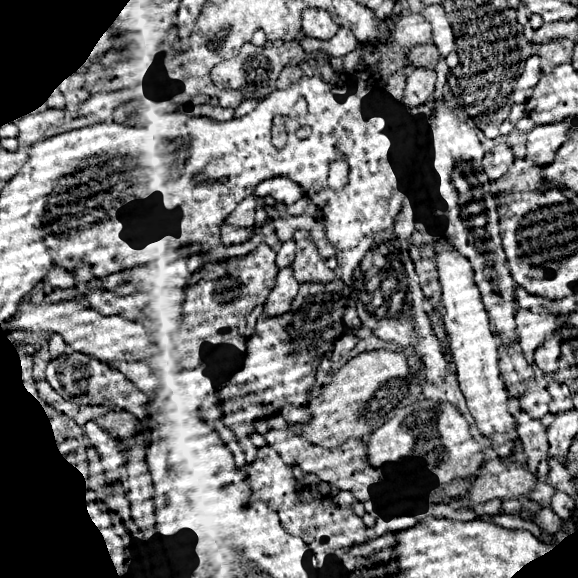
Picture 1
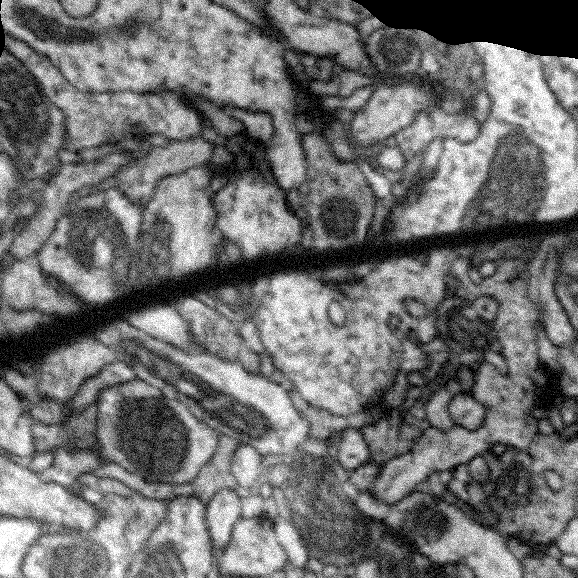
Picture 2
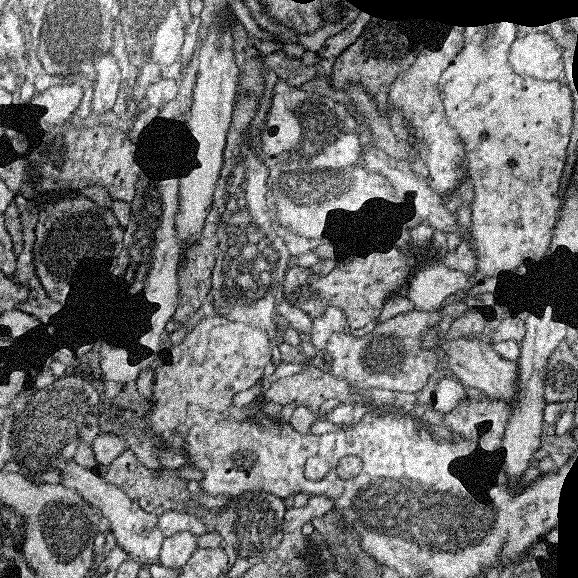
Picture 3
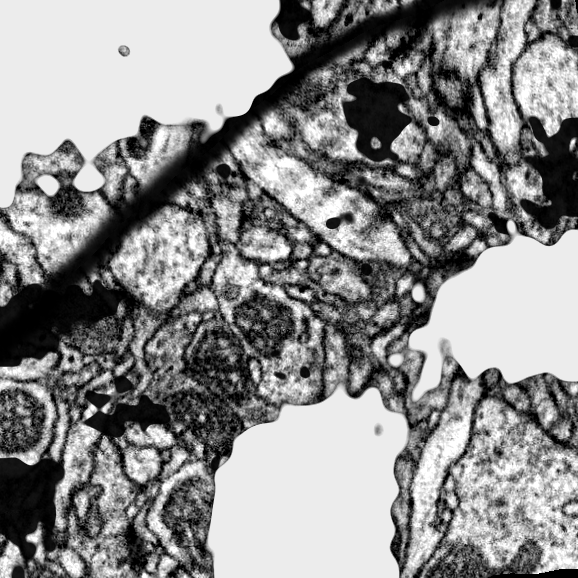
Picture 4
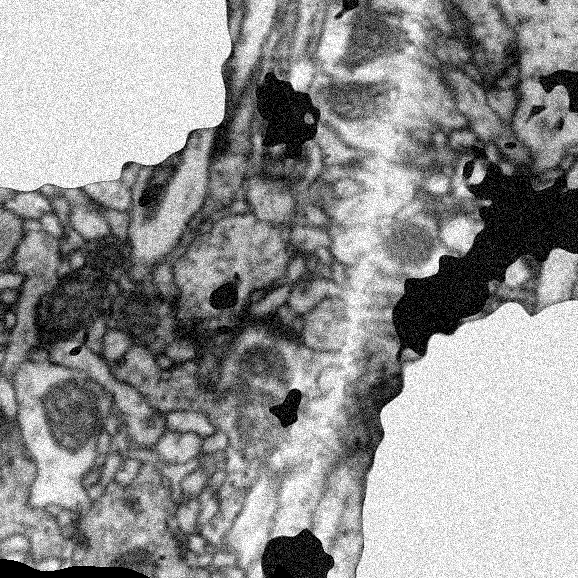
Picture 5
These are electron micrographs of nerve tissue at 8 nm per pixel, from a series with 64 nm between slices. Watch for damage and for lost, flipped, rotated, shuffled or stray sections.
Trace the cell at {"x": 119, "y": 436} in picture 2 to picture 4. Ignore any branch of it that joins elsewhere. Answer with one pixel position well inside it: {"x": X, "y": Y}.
{"x": 70, "y": 222}

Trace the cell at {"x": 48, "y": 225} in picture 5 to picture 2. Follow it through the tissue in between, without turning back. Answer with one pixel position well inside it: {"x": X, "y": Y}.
{"x": 251, "y": 506}

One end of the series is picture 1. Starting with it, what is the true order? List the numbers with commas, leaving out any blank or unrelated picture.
1, 2, 3, 5, 4

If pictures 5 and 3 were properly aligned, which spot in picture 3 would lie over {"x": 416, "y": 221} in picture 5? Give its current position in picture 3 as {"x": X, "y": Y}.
{"x": 386, "y": 329}

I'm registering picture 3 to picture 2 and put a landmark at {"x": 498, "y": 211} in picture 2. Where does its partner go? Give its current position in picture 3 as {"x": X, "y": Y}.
{"x": 421, "y": 511}

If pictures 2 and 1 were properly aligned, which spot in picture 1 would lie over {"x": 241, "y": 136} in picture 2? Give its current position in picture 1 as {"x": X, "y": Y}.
{"x": 230, "y": 419}

